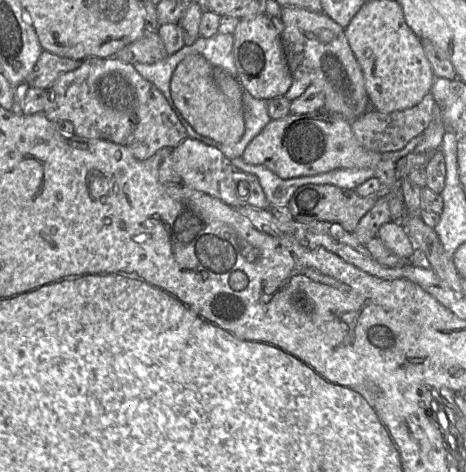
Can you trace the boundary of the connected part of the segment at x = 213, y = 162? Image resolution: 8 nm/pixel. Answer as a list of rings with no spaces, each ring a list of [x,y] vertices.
[[[187,137],[172,148],[171,159],[174,170],[187,186],[218,198],[233,208],[252,206],[269,210],[270,204],[257,176],[235,167],[218,148]]]

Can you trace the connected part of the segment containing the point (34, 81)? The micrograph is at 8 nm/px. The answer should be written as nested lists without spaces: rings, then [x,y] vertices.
[[[42,50],[32,72],[26,79],[25,86],[48,89],[60,75],[73,71],[81,63],[81,60],[61,57]]]

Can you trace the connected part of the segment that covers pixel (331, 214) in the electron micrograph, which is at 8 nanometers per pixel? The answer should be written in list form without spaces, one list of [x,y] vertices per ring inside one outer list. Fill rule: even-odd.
[[[306,184],[294,192],[288,206],[293,215],[293,220],[335,222],[352,233],[361,218],[374,207],[378,198],[379,195],[362,197],[355,189],[341,188],[333,184]]]

